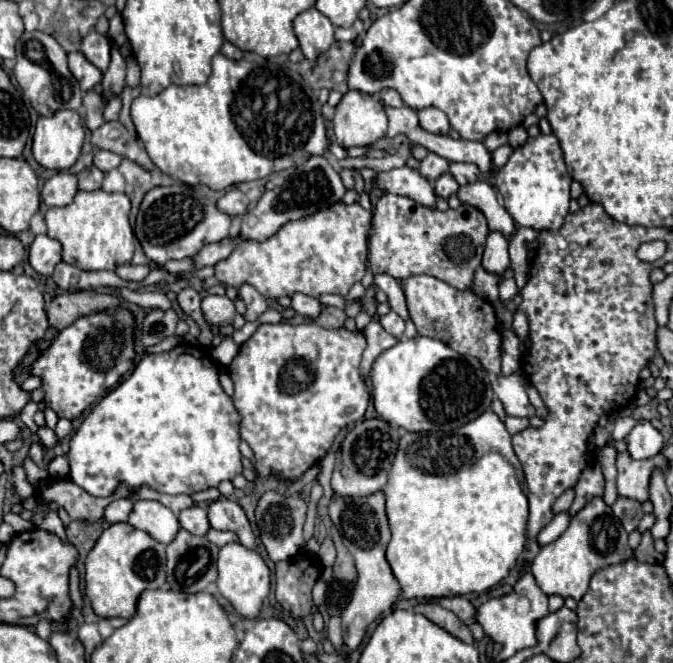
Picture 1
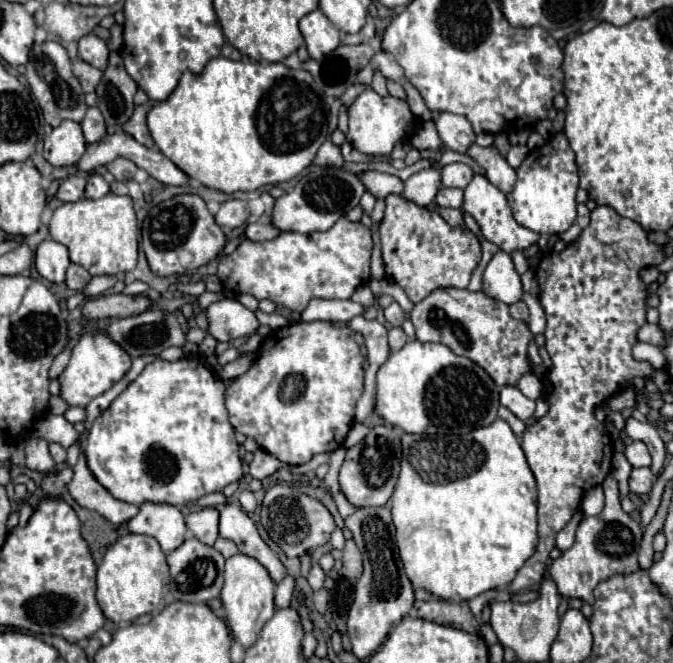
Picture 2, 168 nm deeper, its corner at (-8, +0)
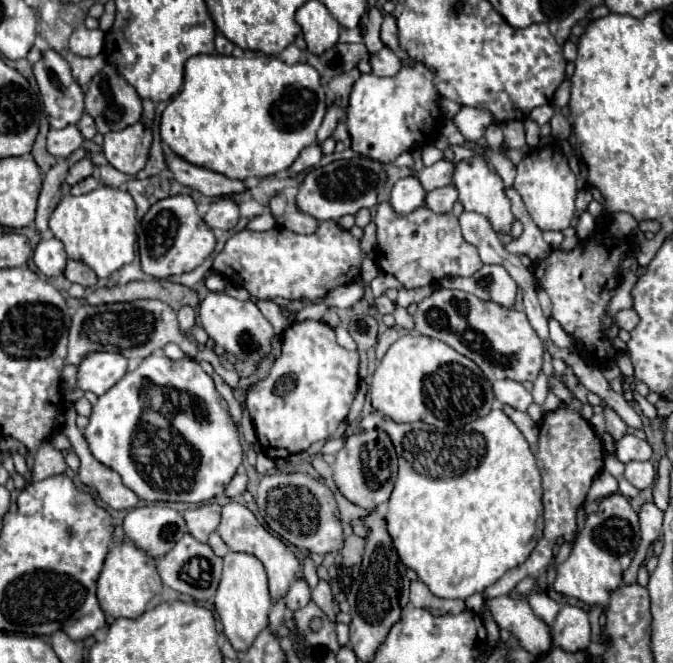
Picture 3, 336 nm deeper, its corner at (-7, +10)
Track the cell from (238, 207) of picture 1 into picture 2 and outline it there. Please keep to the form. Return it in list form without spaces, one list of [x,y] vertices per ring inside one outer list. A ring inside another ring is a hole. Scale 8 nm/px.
[[[226,200],[222,202],[216,214],[216,222],[224,228],[238,228],[246,224],[248,216],[250,216],[250,210],[246,200]]]

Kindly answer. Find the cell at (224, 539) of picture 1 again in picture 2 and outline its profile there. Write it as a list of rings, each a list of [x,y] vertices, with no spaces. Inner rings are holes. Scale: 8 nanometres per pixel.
[[[218,538],[218,540],[216,540],[216,544],[214,544],[214,548],[216,548],[216,550],[220,550],[224,558],[230,558],[230,556],[234,556],[234,554],[238,552],[236,544],[232,544],[232,540],[224,540],[224,538]]]

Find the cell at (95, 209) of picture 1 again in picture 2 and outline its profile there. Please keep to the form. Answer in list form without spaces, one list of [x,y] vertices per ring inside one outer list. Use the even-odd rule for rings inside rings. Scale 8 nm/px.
[[[122,182],[124,194],[110,192],[98,200],[80,198],[78,202],[58,206],[50,218],[52,240],[64,244],[70,250],[70,260],[84,266],[92,276],[124,274],[138,262],[138,224],[128,182]]]

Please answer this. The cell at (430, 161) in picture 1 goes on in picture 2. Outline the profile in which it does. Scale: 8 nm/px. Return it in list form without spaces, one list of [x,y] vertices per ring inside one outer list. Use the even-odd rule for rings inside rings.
[[[426,168],[418,174],[412,174],[404,182],[404,198],[420,204],[430,206],[436,198],[436,192],[440,190],[440,170],[438,168]]]

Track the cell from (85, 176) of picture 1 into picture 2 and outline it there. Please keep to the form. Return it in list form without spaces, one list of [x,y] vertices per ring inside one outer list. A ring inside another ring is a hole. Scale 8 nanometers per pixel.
[[[90,174],[88,176],[88,186],[86,186],[86,196],[88,198],[102,198],[108,192],[110,192],[110,186],[104,180],[102,174]]]

